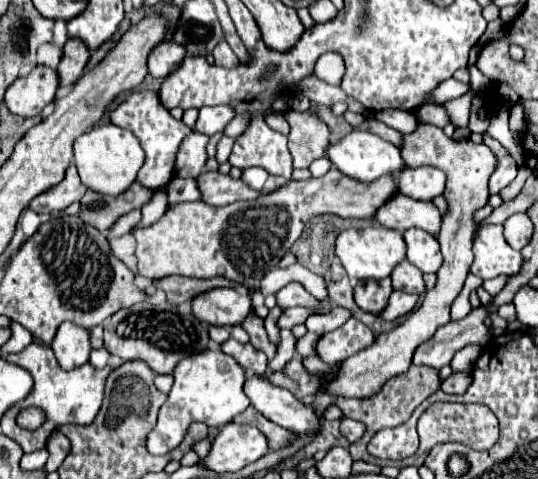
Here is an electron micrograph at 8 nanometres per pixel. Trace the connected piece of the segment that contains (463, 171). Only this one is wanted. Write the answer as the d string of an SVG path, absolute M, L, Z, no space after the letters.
M418 124L416 132L404 136L404 148L402 148L402 158L406 166L418 168L418 166L434 166L446 174L446 190L442 196L446 198L448 210L442 216L442 230L438 234L438 242L442 248L444 264L438 270L438 282L432 290L426 292L422 306L412 312L400 326L382 332L376 336L376 340L366 348L360 350L358 354L350 356L346 362L342 362L340 376L332 380L326 386L326 392L320 390L312 402L314 412L318 414L318 420L324 418L324 412L336 404L336 398L372 398L378 394L384 386L386 380L392 376L398 376L406 372L412 364L412 354L414 350L428 342L436 330L444 324L450 322L450 304L458 296L458 292L464 286L464 280L470 272L474 254L472 254L472 236L476 230L474 224L474 212L488 202L488 178L498 166L498 158L494 158L494 152L486 144L474 144L470 140L454 142L448 138L438 126L432 124Z

